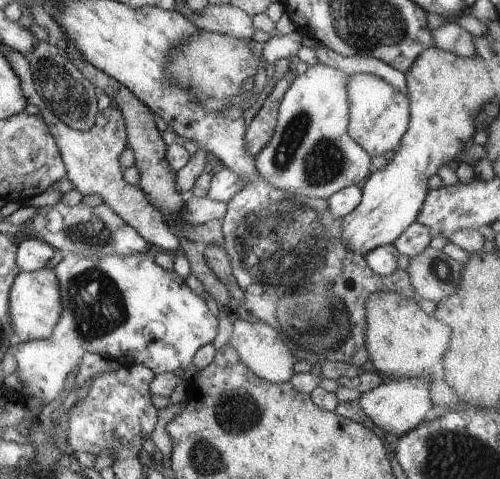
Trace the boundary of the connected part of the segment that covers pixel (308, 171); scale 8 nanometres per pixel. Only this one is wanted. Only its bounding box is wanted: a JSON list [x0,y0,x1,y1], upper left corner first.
[255,63,374,199]

